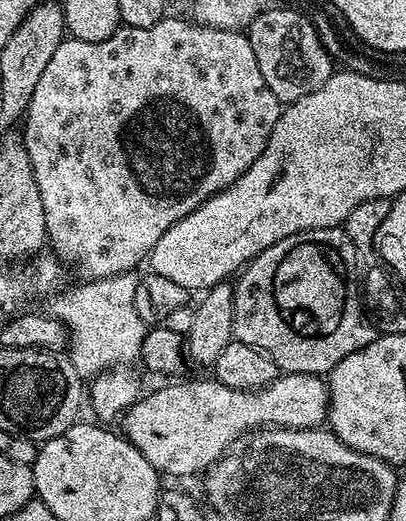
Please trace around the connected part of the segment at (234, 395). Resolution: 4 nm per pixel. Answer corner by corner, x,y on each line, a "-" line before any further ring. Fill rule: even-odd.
280,374
268,387
256,391
229,389
213,377
187,379
184,383
171,381
168,387
144,394
121,416
122,434
139,450
141,457
153,465
160,476
195,475
206,472
222,455
227,454
248,433
265,427
309,427
318,428
327,418
327,385
317,375

